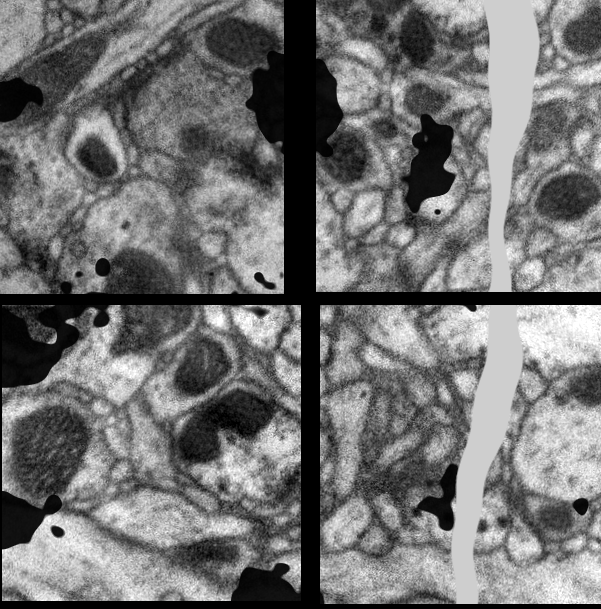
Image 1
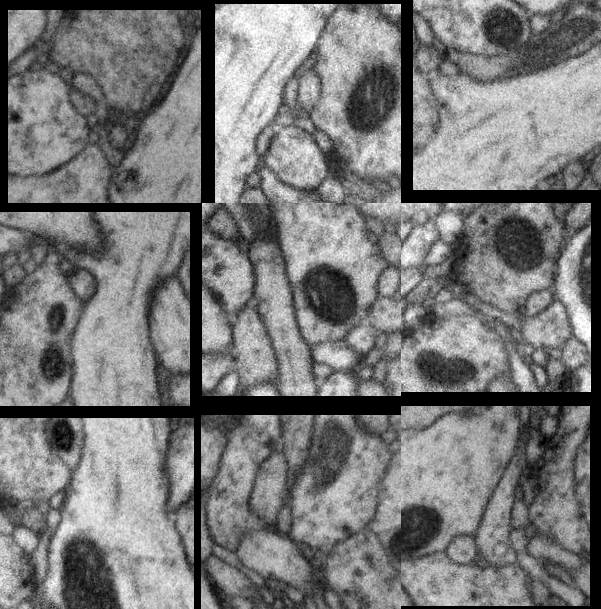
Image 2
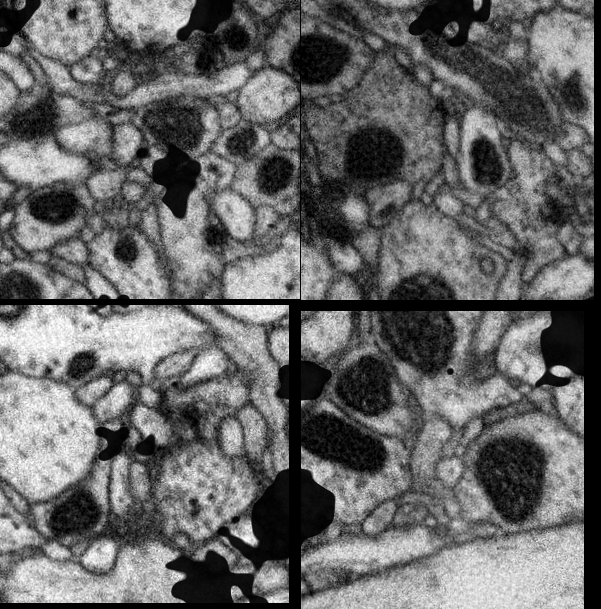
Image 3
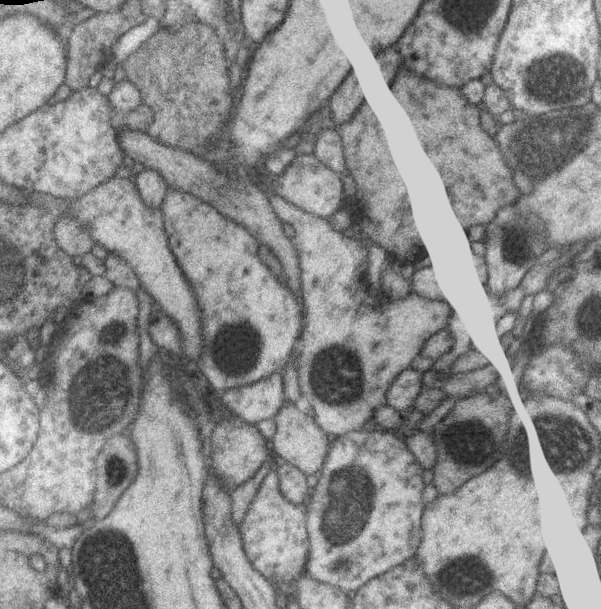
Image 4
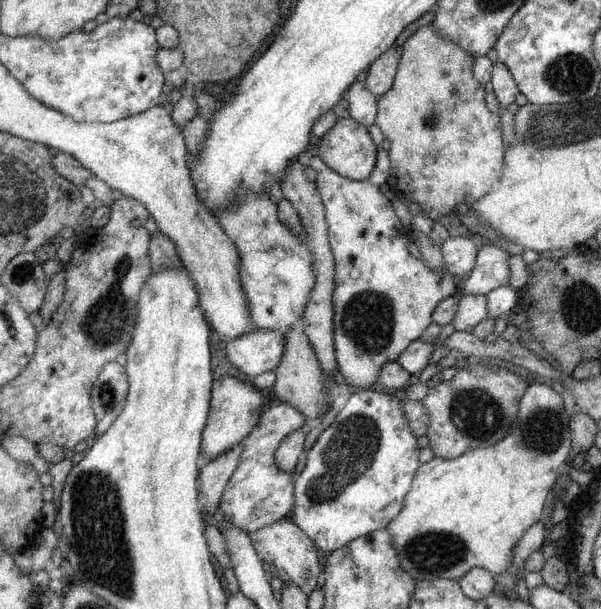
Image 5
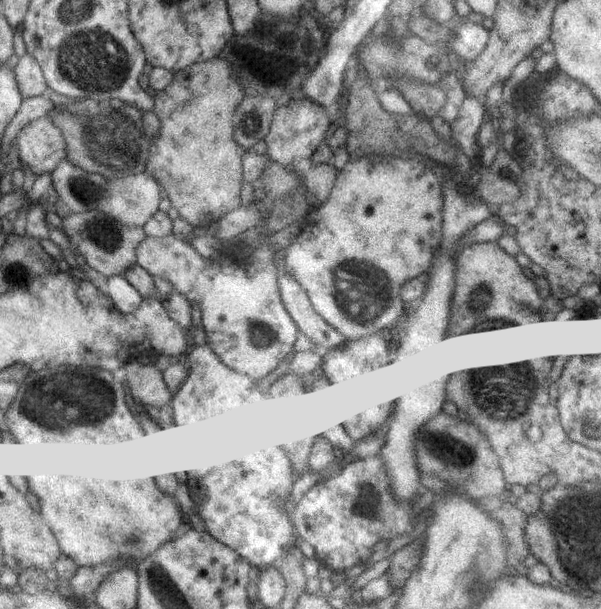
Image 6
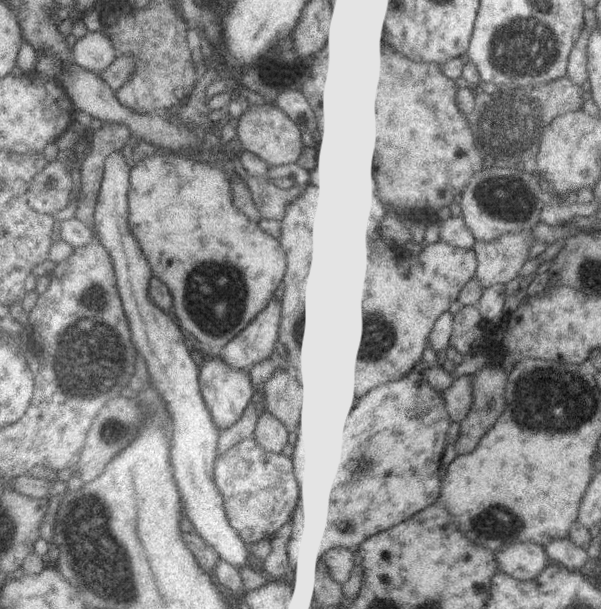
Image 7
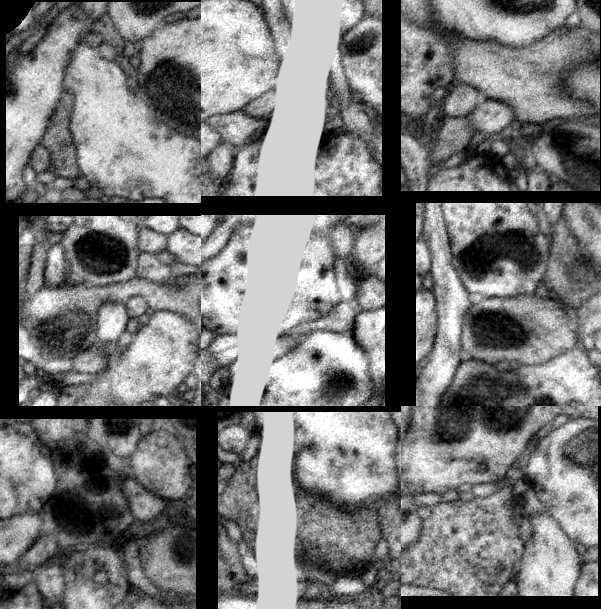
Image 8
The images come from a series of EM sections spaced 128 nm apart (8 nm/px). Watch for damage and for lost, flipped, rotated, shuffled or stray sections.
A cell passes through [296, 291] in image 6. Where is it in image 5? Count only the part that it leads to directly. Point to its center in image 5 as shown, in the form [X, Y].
[259, 352]

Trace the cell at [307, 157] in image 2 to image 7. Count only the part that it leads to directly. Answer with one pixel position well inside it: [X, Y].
[264, 130]

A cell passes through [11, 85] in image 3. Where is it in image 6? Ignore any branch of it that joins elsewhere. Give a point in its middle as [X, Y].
[42, 145]

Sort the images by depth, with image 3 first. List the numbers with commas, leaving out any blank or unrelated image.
3, 1, 8, 6, 7, 4, 5, 2

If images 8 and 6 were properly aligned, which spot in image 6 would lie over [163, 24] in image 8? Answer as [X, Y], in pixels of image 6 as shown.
[3, 436]

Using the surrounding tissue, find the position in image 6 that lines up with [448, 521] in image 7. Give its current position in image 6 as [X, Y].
[180, 553]

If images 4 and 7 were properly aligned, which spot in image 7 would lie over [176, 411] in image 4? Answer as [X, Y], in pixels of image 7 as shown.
[163, 369]

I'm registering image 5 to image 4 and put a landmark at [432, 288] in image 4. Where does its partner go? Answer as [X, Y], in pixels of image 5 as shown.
[455, 253]

